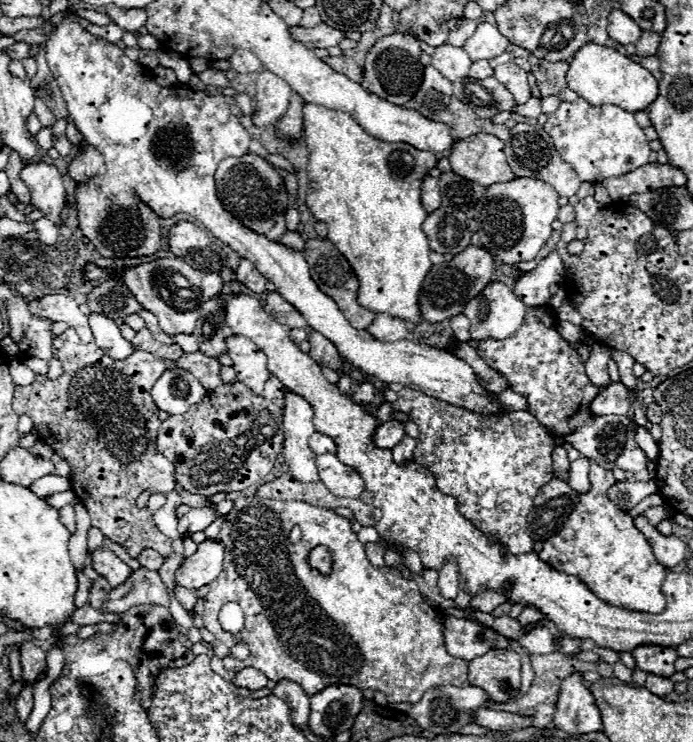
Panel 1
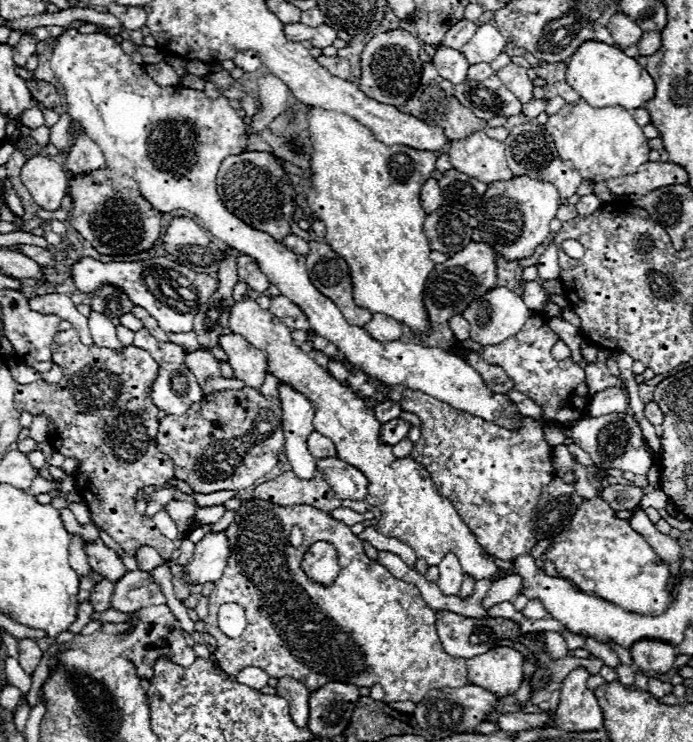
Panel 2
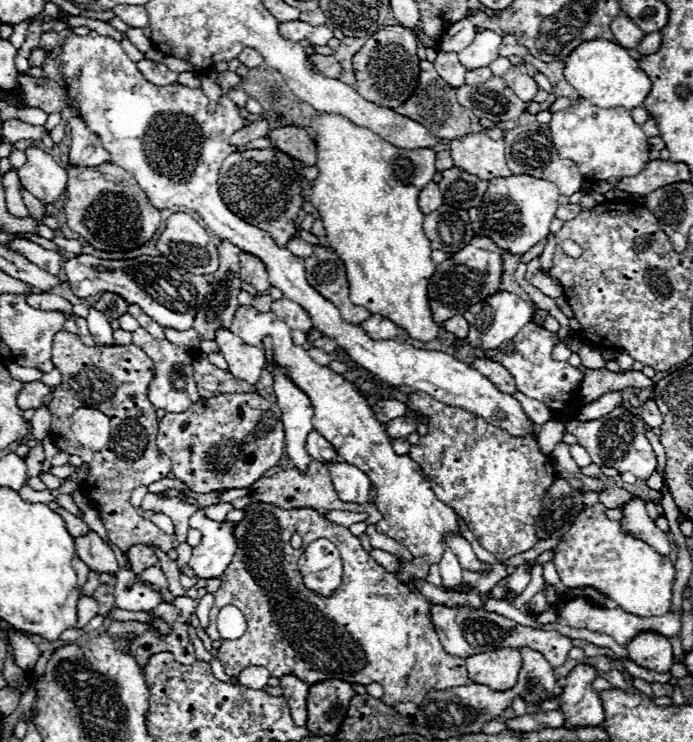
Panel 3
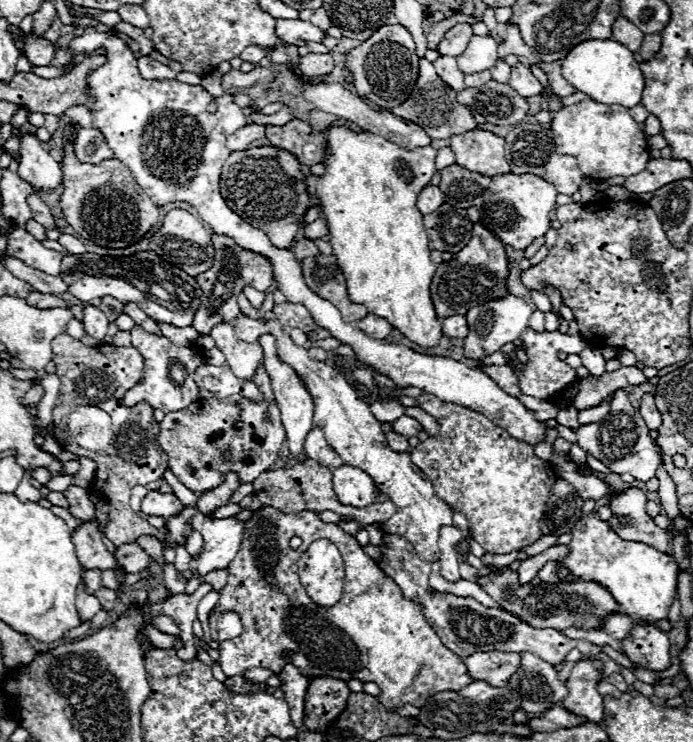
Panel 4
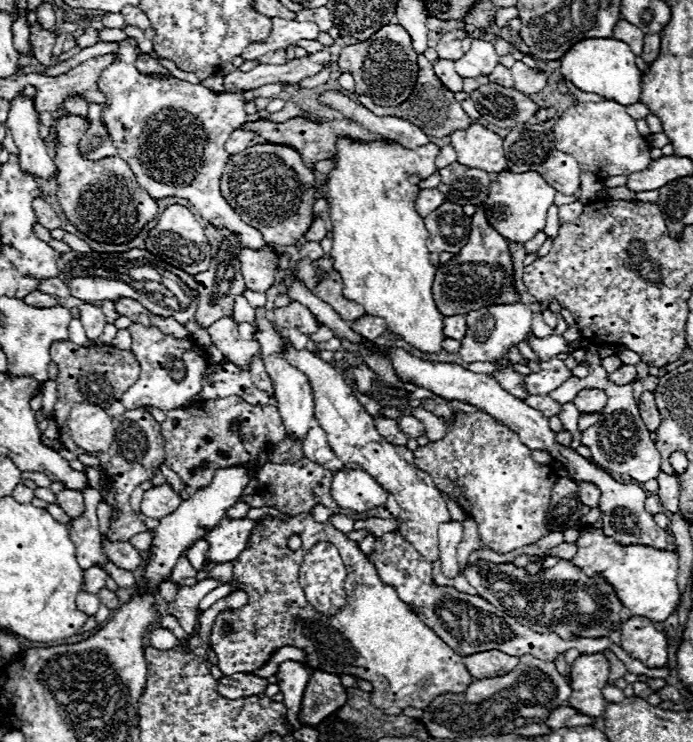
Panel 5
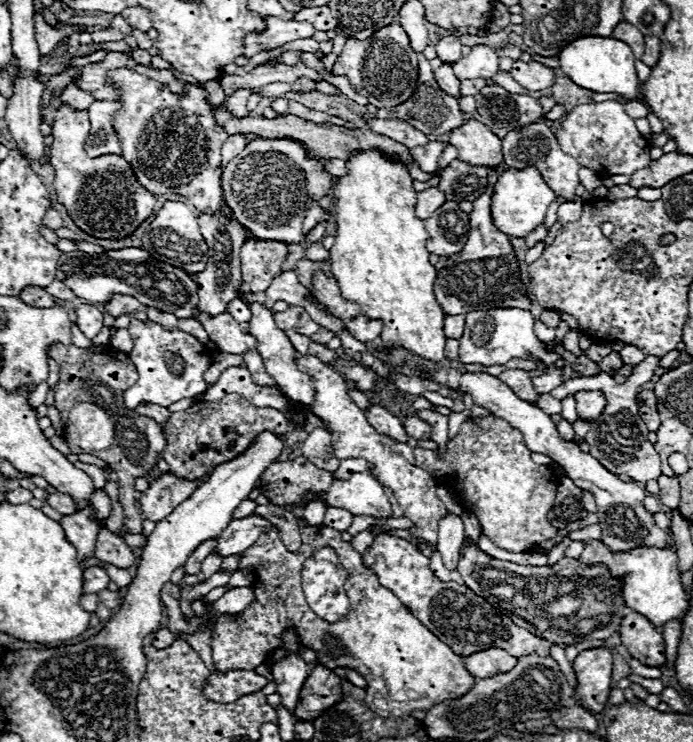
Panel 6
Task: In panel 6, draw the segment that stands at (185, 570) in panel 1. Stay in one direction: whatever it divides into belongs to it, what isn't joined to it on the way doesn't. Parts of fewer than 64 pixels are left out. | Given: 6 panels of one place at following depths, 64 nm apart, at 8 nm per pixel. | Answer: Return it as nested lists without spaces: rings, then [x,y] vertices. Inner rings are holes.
[[[248,516],[240,520],[232,520],[226,530],[216,540],[214,552],[218,552],[222,558],[242,554],[242,550],[250,548],[262,532],[270,530],[270,522],[264,520],[262,516]]]

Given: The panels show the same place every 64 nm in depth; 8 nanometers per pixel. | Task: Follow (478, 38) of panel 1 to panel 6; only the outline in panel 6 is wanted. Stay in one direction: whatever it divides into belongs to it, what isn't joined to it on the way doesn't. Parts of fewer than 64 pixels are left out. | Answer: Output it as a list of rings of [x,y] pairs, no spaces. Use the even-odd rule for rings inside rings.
[[[476,44],[470,54],[454,62],[454,74],[460,80],[472,78],[492,78],[498,72],[498,56],[490,46]]]

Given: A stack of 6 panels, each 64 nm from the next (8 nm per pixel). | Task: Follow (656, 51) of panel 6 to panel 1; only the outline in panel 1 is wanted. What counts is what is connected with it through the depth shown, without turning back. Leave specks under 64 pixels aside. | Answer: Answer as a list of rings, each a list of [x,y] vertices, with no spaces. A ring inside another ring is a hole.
[[[642,32],[636,42],[638,56],[654,56],[660,44],[660,36],[656,32]]]

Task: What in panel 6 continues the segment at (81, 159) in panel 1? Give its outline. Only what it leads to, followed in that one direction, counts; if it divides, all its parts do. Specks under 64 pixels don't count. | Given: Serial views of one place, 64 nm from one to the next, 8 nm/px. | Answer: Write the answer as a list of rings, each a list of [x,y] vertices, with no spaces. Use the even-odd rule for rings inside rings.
[[[94,102],[88,108],[90,116],[90,134],[86,138],[84,150],[90,158],[98,158],[104,154],[120,154],[118,136],[112,128],[112,114],[120,108],[118,102]]]

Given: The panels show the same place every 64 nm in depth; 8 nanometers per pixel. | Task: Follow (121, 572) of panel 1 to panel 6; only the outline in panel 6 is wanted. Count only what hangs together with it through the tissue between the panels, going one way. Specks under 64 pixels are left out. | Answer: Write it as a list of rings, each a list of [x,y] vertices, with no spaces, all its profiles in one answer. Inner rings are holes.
[[[92,506],[64,516],[64,520],[60,522],[64,528],[64,534],[68,538],[68,542],[72,542],[72,546],[76,546],[78,550],[78,560],[82,562],[84,558],[92,558],[94,550],[96,550],[96,538],[100,532],[100,524],[92,518]]]

